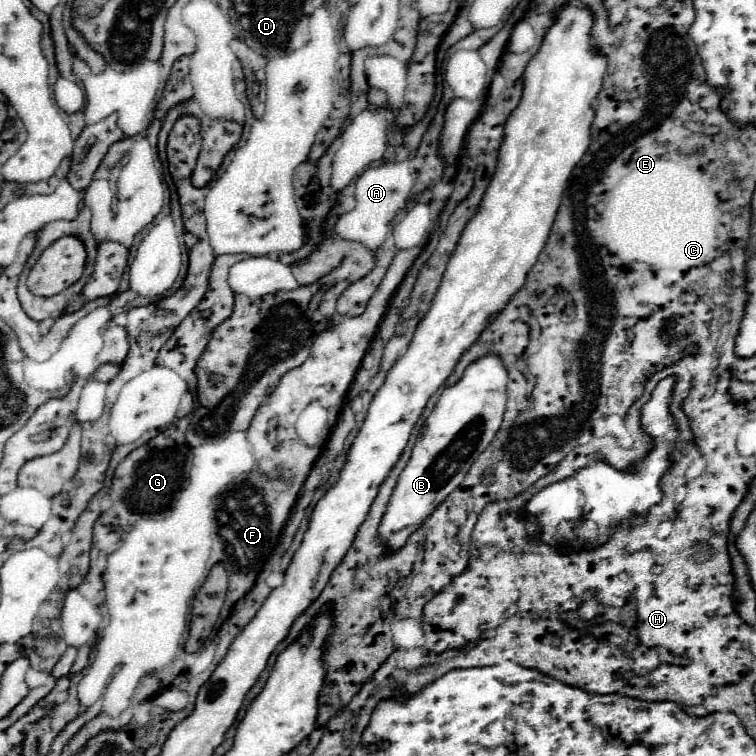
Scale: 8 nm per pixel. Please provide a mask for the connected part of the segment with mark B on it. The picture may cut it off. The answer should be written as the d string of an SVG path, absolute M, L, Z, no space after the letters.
M486 355L472 363L456 385L442 391L414 443L412 457L400 473L384 519L380 521L380 539L386 539L384 545L388 551L400 551L400 547L404 547L412 531L418 531L420 523L424 523L442 499L462 483L474 459L492 443L504 415L506 383L508 373L500 359L496 355Z

